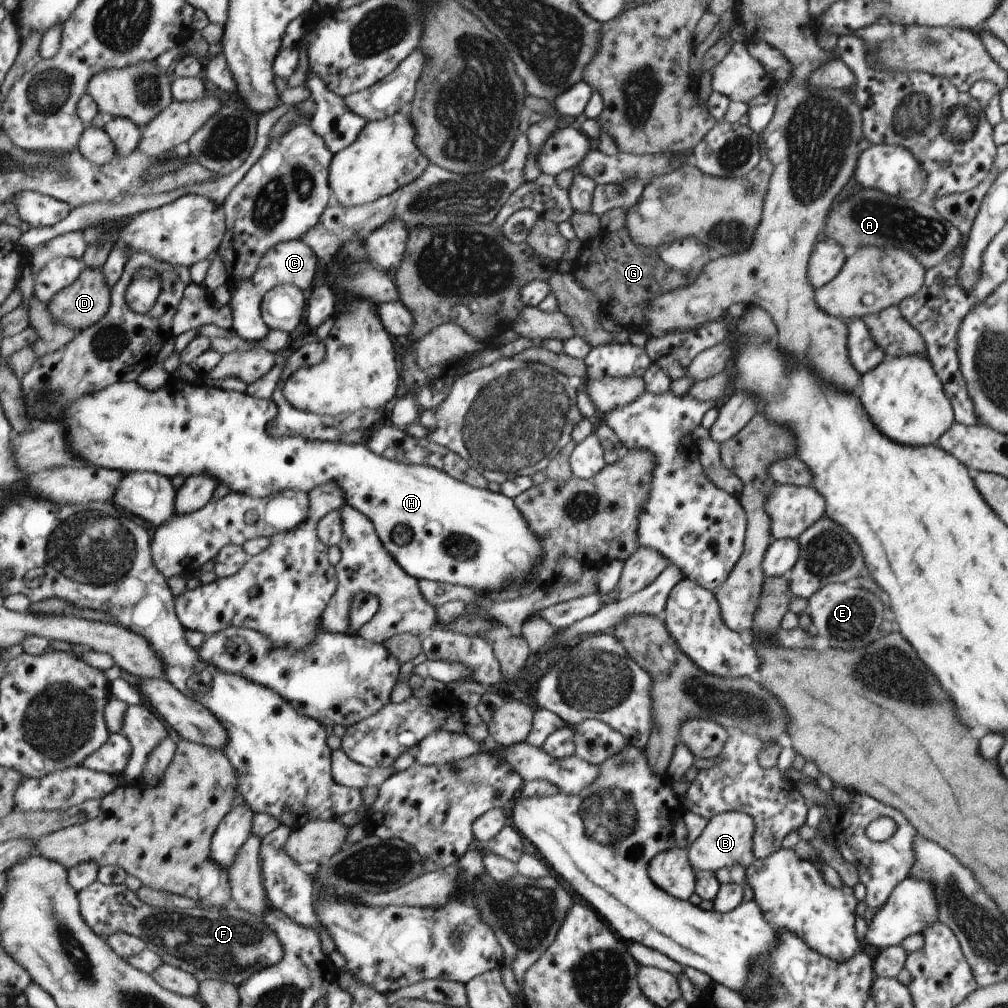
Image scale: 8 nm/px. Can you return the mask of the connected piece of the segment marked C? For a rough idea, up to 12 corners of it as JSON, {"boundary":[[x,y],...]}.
{"boundary":[[302,239],[265,255],[249,280],[232,287],[236,334],[269,334],[261,306],[281,284],[307,290],[317,254]]}

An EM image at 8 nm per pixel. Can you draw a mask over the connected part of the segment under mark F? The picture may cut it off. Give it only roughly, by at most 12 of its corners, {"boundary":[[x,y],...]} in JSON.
{"boundary":[[124,883],[79,892],[99,936],[142,938],[201,983],[239,987],[285,958],[239,906],[142,904]]}

